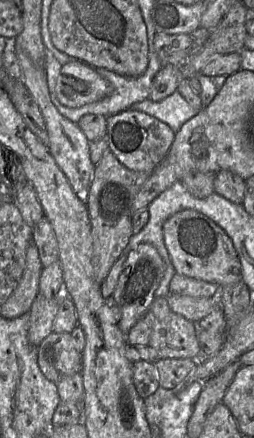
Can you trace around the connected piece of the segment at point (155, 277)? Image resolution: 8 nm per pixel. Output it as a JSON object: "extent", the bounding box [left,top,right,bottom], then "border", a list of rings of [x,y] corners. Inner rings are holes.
{"extent":[113,243,165,336],"border":[[[141,243],[135,249],[127,252],[122,272],[113,293],[113,298],[121,310],[121,320],[118,326],[125,336],[149,311],[164,272],[165,263],[151,244]]]}

